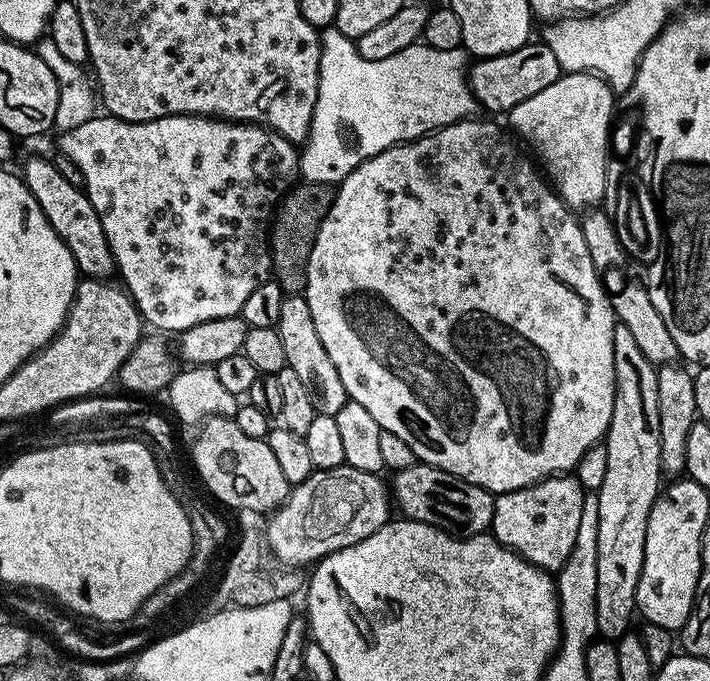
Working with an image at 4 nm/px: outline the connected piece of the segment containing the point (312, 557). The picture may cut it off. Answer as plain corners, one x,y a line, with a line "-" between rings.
345,463
330,470
315,469
310,478
295,485
284,503
267,517
268,552
281,565
299,569
304,564
315,565
346,546
370,538
370,534
389,523
391,512
394,512
389,485
380,479
377,473
354,470
354,466

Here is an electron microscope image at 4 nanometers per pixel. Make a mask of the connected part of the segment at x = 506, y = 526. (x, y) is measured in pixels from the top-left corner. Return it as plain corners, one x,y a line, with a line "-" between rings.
572,474
547,476
529,488
499,493
494,502
491,535
495,536
499,544
518,553
523,560
537,564
549,574
559,573
578,539
585,495
586,489

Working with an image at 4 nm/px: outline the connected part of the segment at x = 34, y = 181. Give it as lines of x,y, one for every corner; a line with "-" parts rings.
32,156
25,162
22,179
30,194
34,194
38,206
42,206
42,214
46,214
46,222
50,222
50,226
54,226
62,242
66,242
77,269
85,277
94,280
109,279
116,272
116,259
106,242
106,234
102,230
98,210
94,210
87,191
83,187
66,182
58,166
44,156

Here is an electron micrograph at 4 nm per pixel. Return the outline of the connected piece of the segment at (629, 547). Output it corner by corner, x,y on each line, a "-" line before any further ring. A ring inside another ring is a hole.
626,325
614,326
614,414
610,414
610,426
602,441
606,446
606,479
602,481
598,498
598,590
594,590
594,610
596,611
596,630
603,639
617,641
633,627
632,615
637,615
636,595
638,578
642,574
642,562
646,550
646,522
656,497
662,491
662,438
658,434
658,378
657,365
651,364
638,350
638,341

